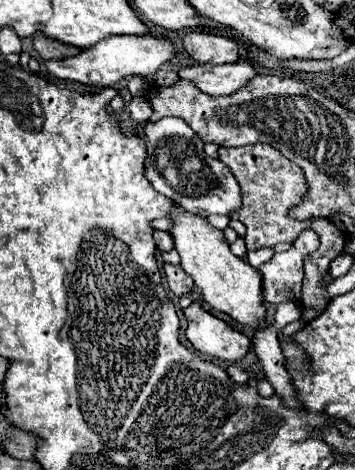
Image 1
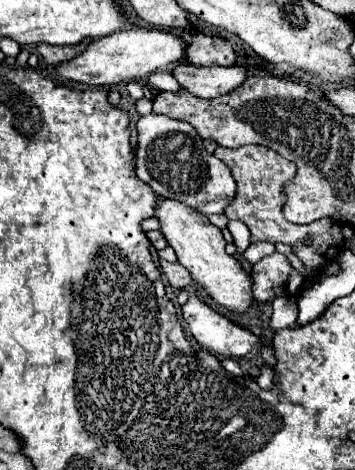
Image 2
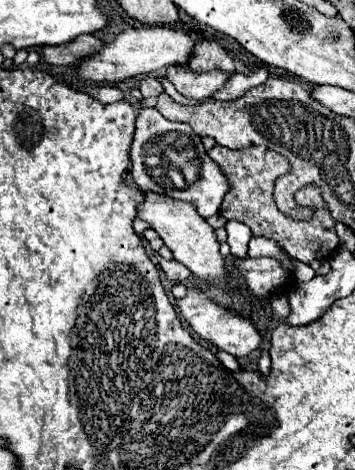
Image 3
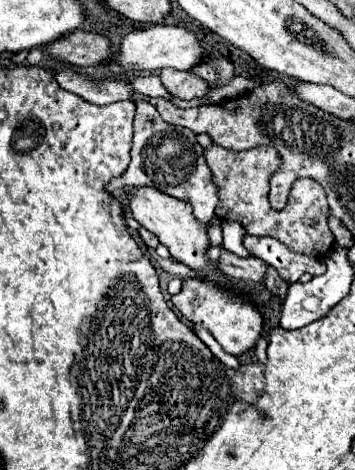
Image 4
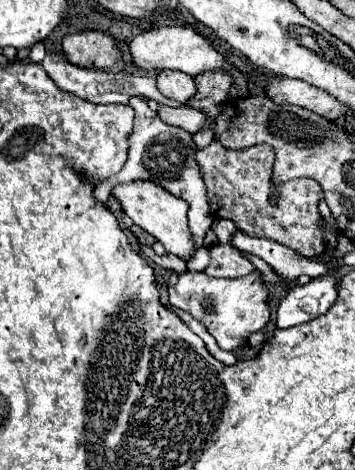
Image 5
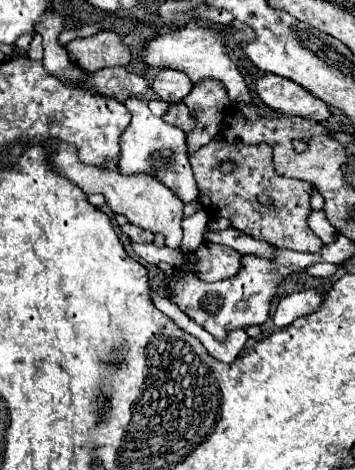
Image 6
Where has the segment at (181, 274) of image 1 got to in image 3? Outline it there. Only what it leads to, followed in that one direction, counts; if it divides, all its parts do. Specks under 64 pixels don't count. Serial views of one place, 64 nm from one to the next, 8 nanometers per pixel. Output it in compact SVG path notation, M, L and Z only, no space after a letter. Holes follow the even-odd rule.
M158 258L158 264L160 264L160 268L162 268L164 274L166 274L166 278L168 278L172 284L182 282L182 280L186 280L186 278L190 276L190 270L188 270L184 264L176 262L176 260L164 260L164 258Z

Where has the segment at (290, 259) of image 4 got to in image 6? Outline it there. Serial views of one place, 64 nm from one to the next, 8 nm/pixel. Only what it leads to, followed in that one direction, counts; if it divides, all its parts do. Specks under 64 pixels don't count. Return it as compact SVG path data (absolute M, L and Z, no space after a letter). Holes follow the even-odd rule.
M206 228L204 230L204 242L224 244L224 246L230 246L232 250L236 250L240 254L258 254L262 258L272 258L272 252L274 252L272 244L266 244L262 240L254 240L236 228L226 228L226 230ZM316 264L312 268L306 268L306 272L312 274L312 276L318 276L318 278L328 278L328 276L334 276L336 266L332 266L332 264Z

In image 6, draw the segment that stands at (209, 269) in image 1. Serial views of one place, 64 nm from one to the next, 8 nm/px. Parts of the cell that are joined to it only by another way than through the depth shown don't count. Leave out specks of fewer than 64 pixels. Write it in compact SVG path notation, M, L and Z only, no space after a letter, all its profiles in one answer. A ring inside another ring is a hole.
M50 138L46 146L52 150L52 166L60 176L66 176L70 182L74 182L84 194L102 194L106 198L106 204L112 208L114 214L124 214L128 222L134 226L146 228L150 232L160 232L166 236L166 246L178 248L182 240L182 206L180 198L164 186L156 176L152 174L120 174L118 168L110 166L90 166L78 160L78 152L74 144Z

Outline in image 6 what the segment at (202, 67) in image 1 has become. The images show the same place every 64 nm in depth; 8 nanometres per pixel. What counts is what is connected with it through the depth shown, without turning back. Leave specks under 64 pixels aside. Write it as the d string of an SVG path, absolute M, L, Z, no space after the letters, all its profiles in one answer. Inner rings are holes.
M160 70L156 74L156 78L152 80L150 88L162 100L180 102L180 100L184 100L190 94L192 82L180 70Z

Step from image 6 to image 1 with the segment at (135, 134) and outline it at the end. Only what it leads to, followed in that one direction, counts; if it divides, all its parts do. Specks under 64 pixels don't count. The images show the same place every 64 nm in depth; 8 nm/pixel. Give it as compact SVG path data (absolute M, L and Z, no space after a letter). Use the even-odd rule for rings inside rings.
M162 118L156 122L140 122L138 136L146 142L148 154L144 160L144 176L156 192L200 216L230 214L240 208L240 188L230 168L204 152L202 140L184 120Z

